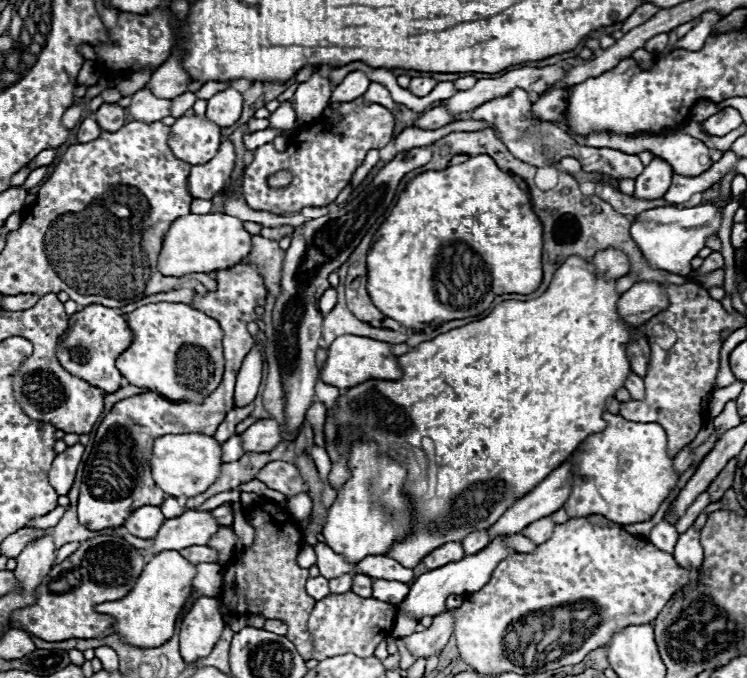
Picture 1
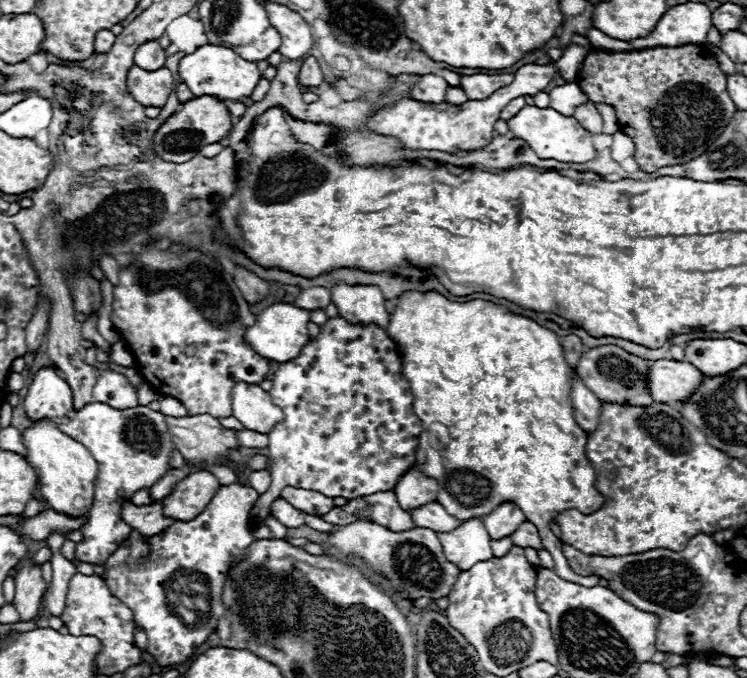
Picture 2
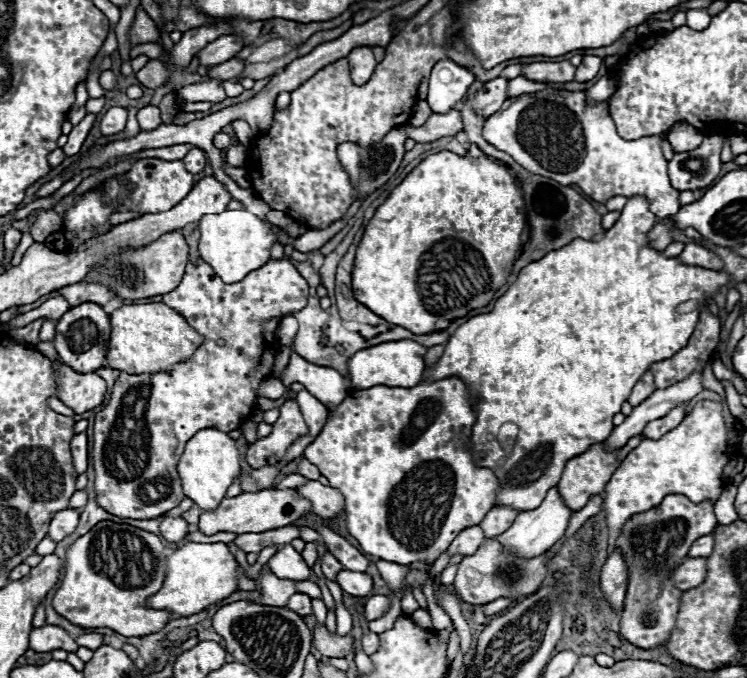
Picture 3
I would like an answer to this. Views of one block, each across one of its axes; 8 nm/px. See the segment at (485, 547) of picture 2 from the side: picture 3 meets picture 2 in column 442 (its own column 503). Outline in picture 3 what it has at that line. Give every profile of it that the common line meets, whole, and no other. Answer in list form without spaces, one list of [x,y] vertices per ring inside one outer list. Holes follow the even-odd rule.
[[[552,488],[548,492],[548,496],[544,498],[544,502],[536,510],[520,512],[516,516],[514,524],[506,532],[502,532],[500,536],[496,536],[496,540],[500,540],[500,544],[504,544],[504,550],[510,550],[514,556],[520,556],[520,558],[542,556],[546,550],[550,550],[564,536],[564,530],[566,530],[568,520],[570,520],[572,514],[574,512],[564,506],[558,490]]]

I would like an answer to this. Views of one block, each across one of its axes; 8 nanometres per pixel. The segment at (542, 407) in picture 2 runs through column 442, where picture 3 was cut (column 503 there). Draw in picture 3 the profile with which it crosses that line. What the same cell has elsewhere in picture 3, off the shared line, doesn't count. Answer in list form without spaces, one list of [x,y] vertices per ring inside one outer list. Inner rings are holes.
[[[642,196],[628,198],[628,204],[624,206],[618,222],[606,232],[606,236],[602,240],[590,242],[590,240],[578,238],[572,244],[568,244],[560,250],[552,250],[544,258],[522,268],[518,280],[508,288],[508,292],[502,298],[496,300],[494,310],[488,314],[478,314],[478,316],[470,318],[466,324],[458,326],[456,332],[448,338],[438,362],[432,364],[430,368],[426,368],[426,378],[424,378],[426,382],[458,376],[468,388],[472,406],[476,410],[476,422],[472,426],[472,436],[470,436],[470,452],[472,452],[472,460],[476,460],[476,466],[492,468],[492,472],[500,480],[502,490],[496,492],[494,506],[504,504],[508,508],[516,508],[518,512],[538,508],[540,502],[544,500],[546,492],[560,482],[566,462],[576,458],[580,452],[586,452],[592,444],[600,444],[610,436],[610,432],[614,428],[612,416],[616,412],[620,412],[622,402],[628,400],[632,386],[640,380],[640,376],[648,370],[648,366],[658,360],[672,358],[680,348],[684,348],[684,344],[688,344],[688,338],[692,336],[692,330],[698,322],[698,312],[704,306],[706,296],[712,296],[720,286],[724,286],[730,280],[730,276],[722,270],[716,272],[716,270],[706,270],[706,268],[698,268],[698,266],[684,266],[678,262],[678,258],[666,258],[666,256],[662,256],[662,252],[648,248],[646,234],[654,228],[654,224],[656,224],[656,216],[650,212],[648,200]]]

